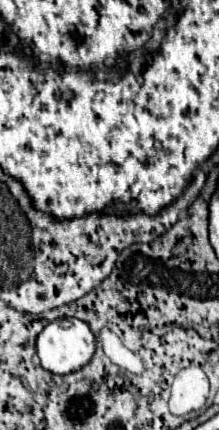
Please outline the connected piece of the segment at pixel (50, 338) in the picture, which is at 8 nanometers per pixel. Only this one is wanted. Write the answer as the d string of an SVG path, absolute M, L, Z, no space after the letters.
M75 317L51 321L37 337L37 355L41 359L41 367L55 375L67 375L79 371L81 367L85 367L85 363L89 363L93 353L95 353L95 335L91 333L85 321L79 321Z

